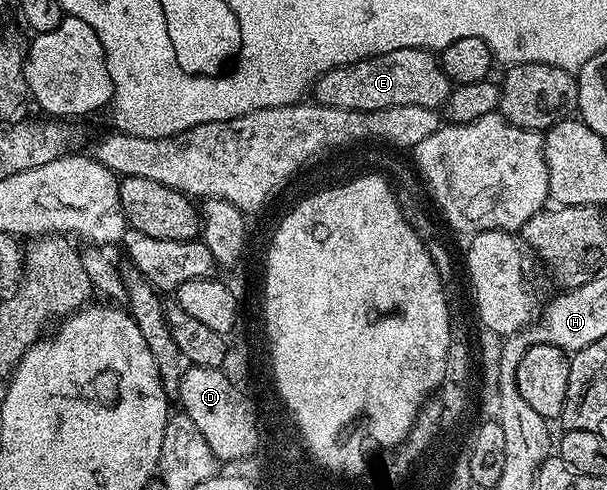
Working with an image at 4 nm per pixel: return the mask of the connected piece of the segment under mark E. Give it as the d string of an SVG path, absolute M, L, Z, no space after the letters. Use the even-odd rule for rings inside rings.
M406 47L377 57L367 57L353 65L331 69L326 76L316 81L314 101L326 107L353 109L363 113L407 105L439 110L447 102L453 88L453 82L444 74L435 52Z

